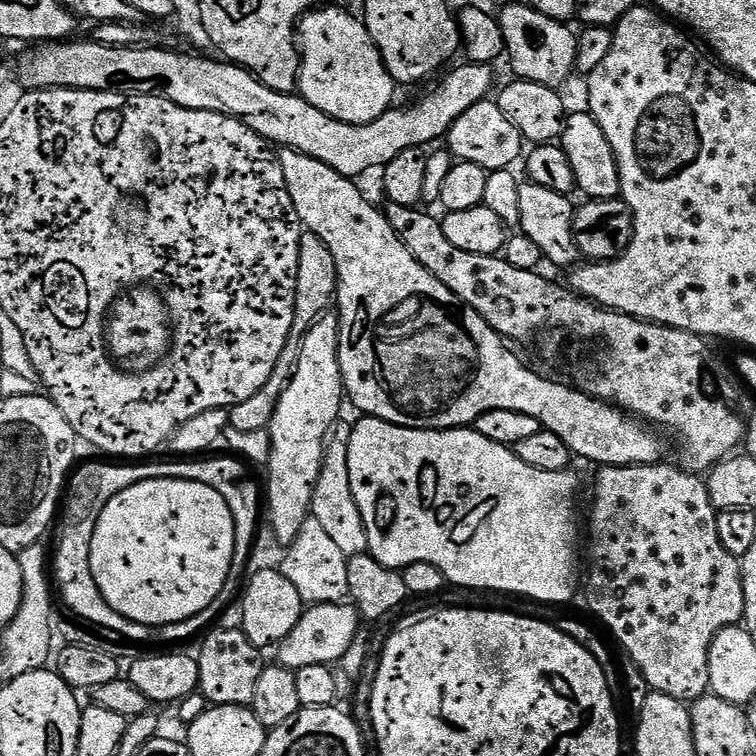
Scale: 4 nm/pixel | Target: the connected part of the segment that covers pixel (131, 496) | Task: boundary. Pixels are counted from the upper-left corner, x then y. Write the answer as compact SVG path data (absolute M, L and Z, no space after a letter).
M158 478L157 480L138 482L134 486L122 490L114 498L110 498L106 510L102 510L102 514L94 526L94 538L90 542L90 570L94 574L94 582L98 586L98 590L102 590L102 598L106 598L106 602L115 612L122 614L135 624L147 624L149 629L156 630L163 624L180 624L183 620L192 620L195 616L202 615L219 598L220 591L229 587L228 575L234 558L235 545L234 518L230 514L230 506L226 506L226 498L222 498L222 494L218 494L218 490L193 480Z

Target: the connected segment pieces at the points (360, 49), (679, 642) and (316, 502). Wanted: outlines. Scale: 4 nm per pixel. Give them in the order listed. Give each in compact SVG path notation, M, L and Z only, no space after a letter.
M321 6L300 17L298 25L298 48L300 51L300 75L298 92L310 106L322 110L330 118L347 124L369 124L383 112L393 107L398 85L386 70L376 43L370 38L368 28L359 15L351 16L340 8Z
M667 463L638 464L627 468L601 467L596 476L596 501L592 504L592 536L604 544L596 544L592 548L592 565L588 568L588 608L612 631L611 639L621 649L628 651L630 659L636 663L638 671L644 675L647 686L653 692L661 692L675 700L691 702L699 700L709 691L710 670L708 655L710 642L718 634L718 630L735 628L744 618L744 574L742 564L737 557L731 556L718 542L717 509L710 502L707 483L699 475L685 471L681 467L667 468Z
M336 421L332 432L329 433L329 444L325 449L318 482L312 492L309 511L313 520L321 523L325 533L337 543L338 550L342 550L345 556L350 557L363 555L368 549L368 539L361 512L358 510L357 503L354 502L353 491L350 490L348 452L350 430L346 429L346 426L344 428L343 424L343 421Z

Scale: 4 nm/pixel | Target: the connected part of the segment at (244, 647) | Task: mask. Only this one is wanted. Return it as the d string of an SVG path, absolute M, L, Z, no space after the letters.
M239 627L216 628L200 644L200 652L196 656L198 662L199 695L208 701L209 705L225 704L234 706L251 705L254 689L258 686L258 678L262 678L262 670L266 666L261 649L246 638Z

